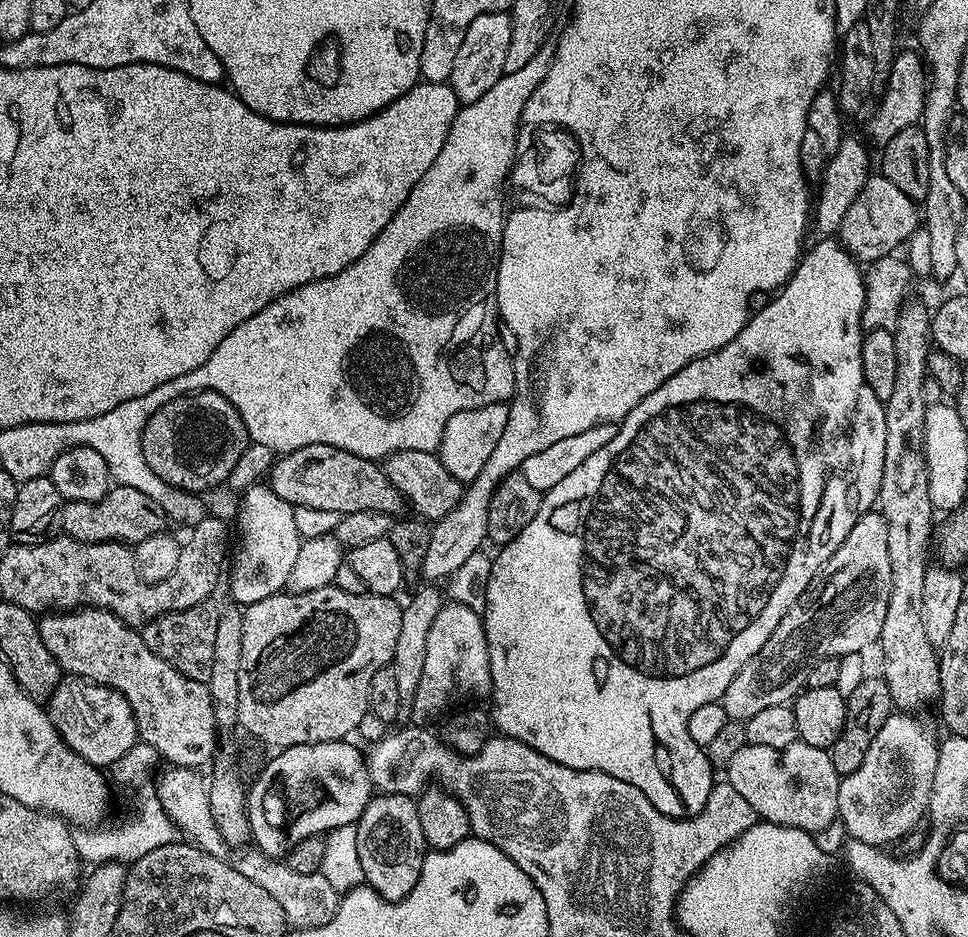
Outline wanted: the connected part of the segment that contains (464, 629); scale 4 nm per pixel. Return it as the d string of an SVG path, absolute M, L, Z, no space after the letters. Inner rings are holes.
M445 603L438 610L438 618L434 618L426 638L422 682L418 682L418 690L412 699L411 723L432 726L443 712L483 705L491 694L490 654L481 613L470 610L465 604Z

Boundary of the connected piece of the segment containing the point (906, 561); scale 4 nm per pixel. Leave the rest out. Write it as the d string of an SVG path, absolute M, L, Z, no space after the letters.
M915 298L909 299L907 303L904 305L904 309L900 311L900 317L898 318L898 322L896 323L896 327L894 329L894 335L896 337L896 354L898 357L898 375L896 377L896 381L894 382L894 391L890 394L890 398L884 401L884 413L886 414L886 458L884 459L884 465L882 466L882 486L880 487L880 498L878 501L878 511L881 516L884 517L884 521L886 522L886 542L890 545L890 572L892 574L892 589L890 590L890 606L886 606L886 622L882 622L882 630L880 631L880 639L878 641L878 649L880 648L880 656L884 659L884 672L882 671L882 678L886 682L886 686L890 686L890 698L892 699L893 705L897 709L903 710L905 713L912 714L917 710L916 708L920 708L923 704L928 704L937 699L940 694L940 661L938 659L938 650L933 646L930 642L930 638L926 638L926 629L924 624L922 623L922 578L926 578L926 570L930 566L930 560L928 560L928 548L930 552L930 545L934 540L934 520L932 524L932 516L934 517L934 509L932 507L932 503L930 502L930 478L928 477L928 459L926 458L926 454L924 453L924 423L926 422L926 410L928 409L928 403L924 400L924 395L922 394L922 386L927 382L930 378L927 368L927 356L930 351L930 345L932 344L932 312L930 308L927 308L926 305L923 304L920 300L915 300Z

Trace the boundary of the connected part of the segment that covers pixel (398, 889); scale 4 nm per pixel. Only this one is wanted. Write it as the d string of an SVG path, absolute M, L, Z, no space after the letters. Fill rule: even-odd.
M402 794L373 795L355 826L358 834L358 859L362 862L364 884L373 888L384 900L406 898L410 890L414 890L418 874L422 874L422 862L426 855L416 800Z

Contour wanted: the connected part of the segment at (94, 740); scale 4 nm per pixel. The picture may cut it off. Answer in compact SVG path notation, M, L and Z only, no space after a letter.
M65 675L61 679L50 701L50 715L66 746L101 770L117 762L138 741L130 702L113 688L93 684L81 676Z

